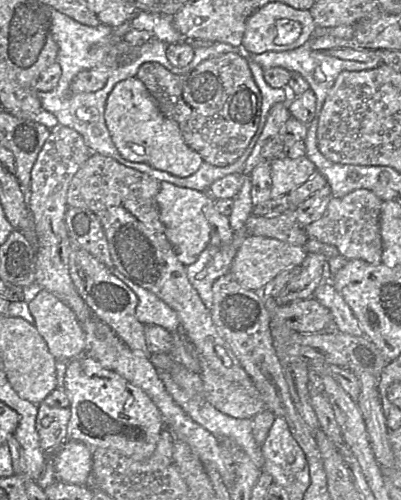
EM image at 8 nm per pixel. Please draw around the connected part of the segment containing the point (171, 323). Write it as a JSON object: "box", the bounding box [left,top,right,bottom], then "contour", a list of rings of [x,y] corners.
{"box":[109,268,181,333],"contour":[[[116,268],[109,269],[117,278],[122,280],[138,297],[138,305],[135,311],[137,319],[146,325],[159,325],[171,333],[178,333],[181,324],[178,314],[164,301],[152,292],[135,284]]]}

